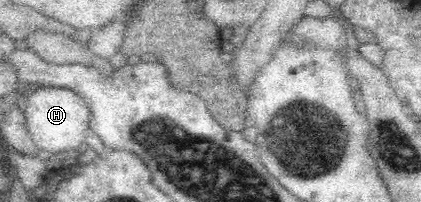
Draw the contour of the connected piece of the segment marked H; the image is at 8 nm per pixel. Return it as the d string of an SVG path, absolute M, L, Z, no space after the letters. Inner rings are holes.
M35 86L26 93L26 108L24 108L25 124L28 134L34 146L42 154L45 151L50 153L72 154L76 146L84 142L90 122L89 108L86 108L84 100L68 92L66 88L54 86ZM72 148L72 150L70 150Z

